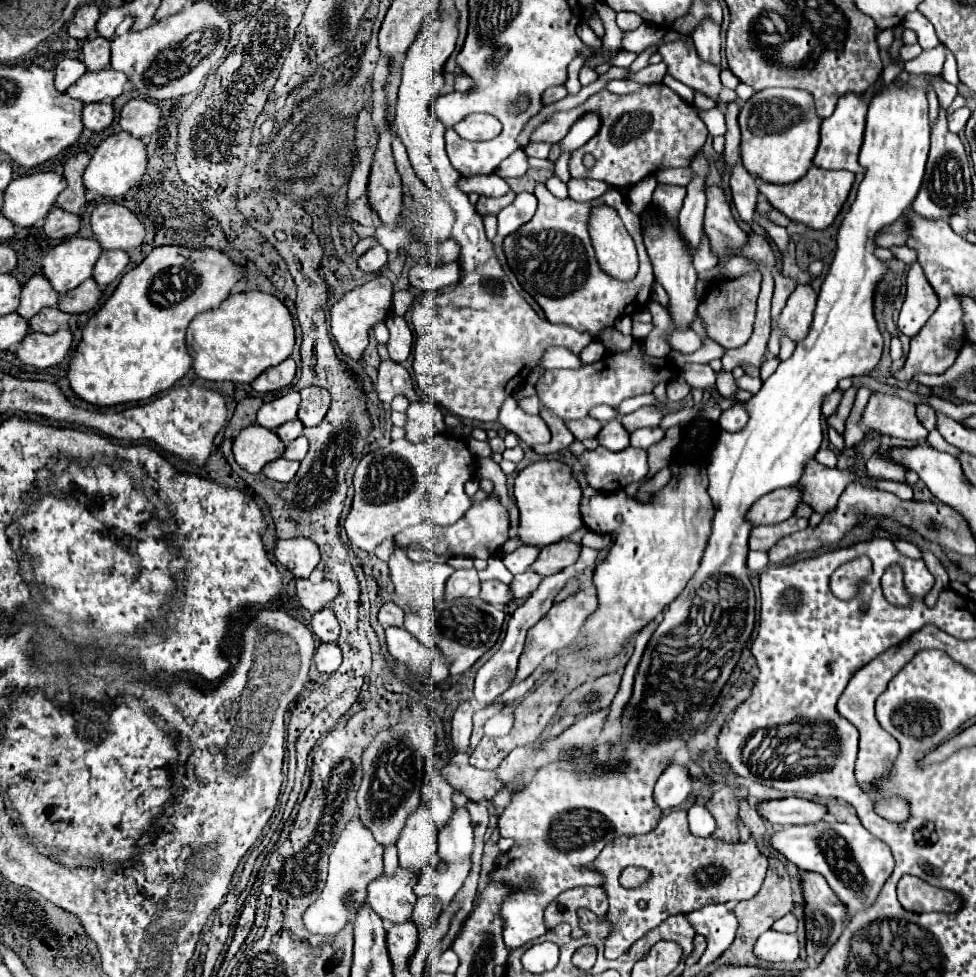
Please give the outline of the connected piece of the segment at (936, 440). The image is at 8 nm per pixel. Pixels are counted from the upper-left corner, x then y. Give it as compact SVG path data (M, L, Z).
M937 429L929 432L927 441L930 441L930 445L934 445L936 449L942 449L942 451L946 451L946 453L950 453L950 455L958 457L958 449L956 449L956 447L952 447L952 445L948 445Z

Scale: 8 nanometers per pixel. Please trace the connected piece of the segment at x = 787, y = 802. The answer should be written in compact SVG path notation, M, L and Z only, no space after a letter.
M786 797L760 803L760 813L772 825L806 825L818 823L828 809L816 801L802 799L802 797Z

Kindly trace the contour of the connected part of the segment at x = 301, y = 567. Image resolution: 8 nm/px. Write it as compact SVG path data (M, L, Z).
M292 537L276 543L276 559L294 573L294 577L310 577L312 569L320 563L320 551L312 539Z

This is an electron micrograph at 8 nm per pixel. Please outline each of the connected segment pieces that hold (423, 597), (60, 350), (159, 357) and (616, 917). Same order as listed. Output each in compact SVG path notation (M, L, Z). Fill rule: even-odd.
M396 549L388 561L392 583L396 587L396 603L404 611L426 613L444 595L444 583L454 569L442 563L414 563L402 549Z
M60 329L52 335L28 333L26 339L16 347L16 355L22 363L36 369L46 369L62 363L72 349L72 331Z
M164 245L164 247L156 247L138 267L130 269L120 285L116 287L114 295L104 303L104 307L86 323L84 327L84 335L82 335L82 341L80 345L76 347L76 353L72 357L72 363L70 363L70 373L68 373L68 379L70 379L70 387L72 391L82 397L84 401L88 403L94 403L98 407L110 407L110 405L120 405L120 403L132 403L132 401L144 401L160 391L166 391L170 389L178 379L182 379L190 369L192 369L192 357L188 355L188 347L186 347L186 327L188 323L198 315L198 313L204 313L208 309L216 309L232 291L232 287L242 281L246 277L246 269L242 265L236 265L226 253L222 253L220 249L216 247L176 247L176 245Z
M674 809L660 819L656 829L646 835L616 837L602 849L594 867L606 875L602 887L608 891L608 917L616 927L608 937L604 951L606 959L615 960L626 953L636 939L643 937L646 931L660 925L670 915L690 913L710 903L728 903L754 897L764 881L768 857L760 853L754 837L744 843L694 837L688 829L686 811ZM628 865L650 869L652 879L636 889L620 887L618 877Z

